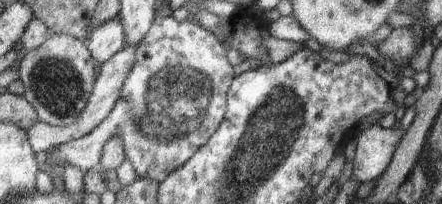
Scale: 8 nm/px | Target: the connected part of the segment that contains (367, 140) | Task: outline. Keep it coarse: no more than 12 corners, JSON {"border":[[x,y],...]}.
{"border":[[376,123],[357,132],[358,184],[377,180],[404,131]]}

